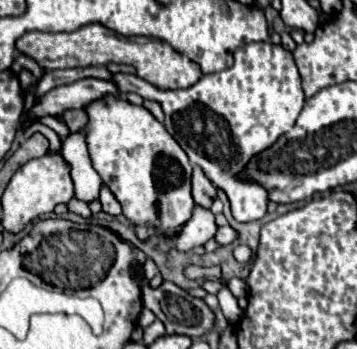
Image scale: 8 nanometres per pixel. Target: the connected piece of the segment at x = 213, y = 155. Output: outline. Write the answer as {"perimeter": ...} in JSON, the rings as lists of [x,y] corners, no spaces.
{"perimeter":[[[246,44],[242,50],[236,50],[234,60],[236,62],[232,68],[204,74],[186,90],[158,90],[136,74],[122,72],[112,74],[112,80],[122,94],[136,92],[146,100],[156,100],[162,104],[166,114],[166,130],[184,148],[188,158],[228,194],[234,218],[240,222],[252,222],[266,216],[266,190],[262,190],[262,186],[248,186],[240,182],[236,174],[254,154],[258,154],[258,150],[272,146],[278,134],[294,126],[306,98],[292,52],[284,50],[280,44]]]}

